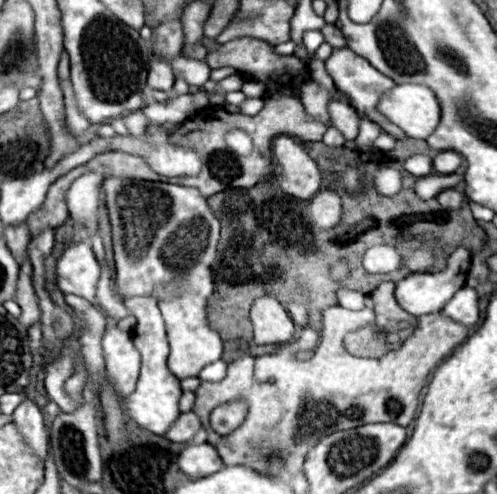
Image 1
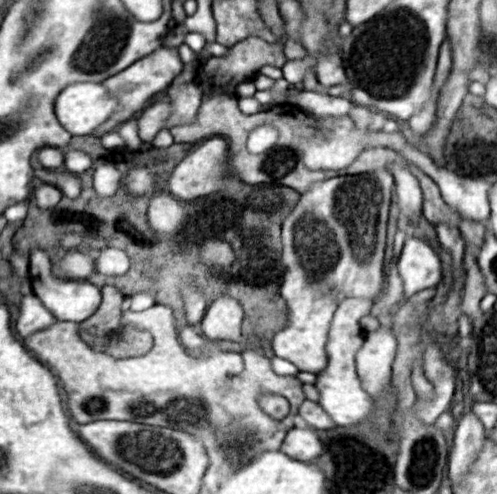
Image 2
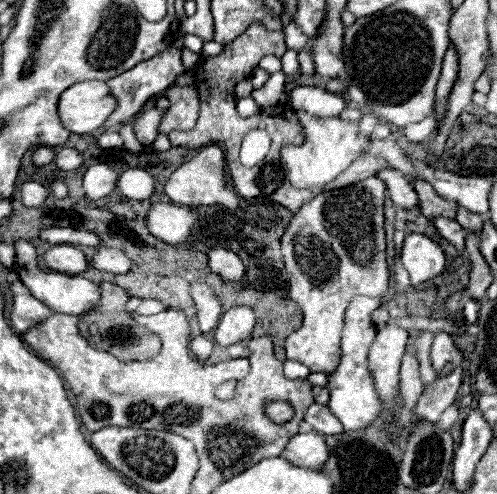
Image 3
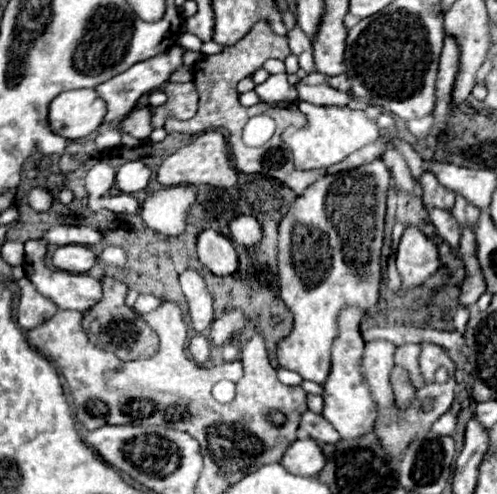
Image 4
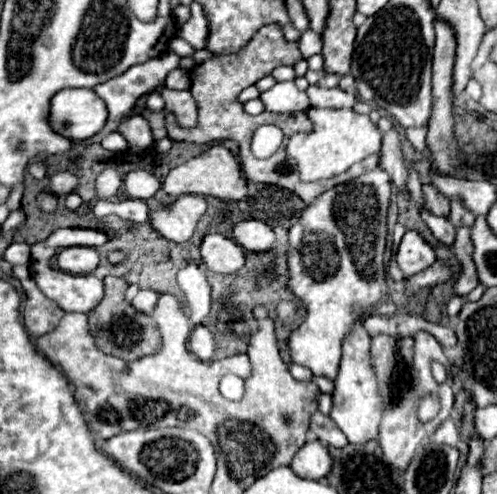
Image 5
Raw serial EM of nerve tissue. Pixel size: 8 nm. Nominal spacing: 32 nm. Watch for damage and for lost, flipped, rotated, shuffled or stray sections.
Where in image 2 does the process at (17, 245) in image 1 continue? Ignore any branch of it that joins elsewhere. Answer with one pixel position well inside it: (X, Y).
(474, 232)

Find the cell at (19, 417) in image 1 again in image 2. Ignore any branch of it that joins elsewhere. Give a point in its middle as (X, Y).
(469, 435)

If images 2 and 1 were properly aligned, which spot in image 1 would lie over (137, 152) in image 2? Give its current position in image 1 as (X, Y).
(357, 151)

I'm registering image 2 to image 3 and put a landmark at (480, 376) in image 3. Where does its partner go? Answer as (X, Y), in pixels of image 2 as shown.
(473, 385)

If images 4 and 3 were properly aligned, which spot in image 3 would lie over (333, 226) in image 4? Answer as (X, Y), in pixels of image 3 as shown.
(335, 237)

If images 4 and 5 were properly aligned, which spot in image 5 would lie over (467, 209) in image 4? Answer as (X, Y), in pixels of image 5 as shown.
(463, 219)

